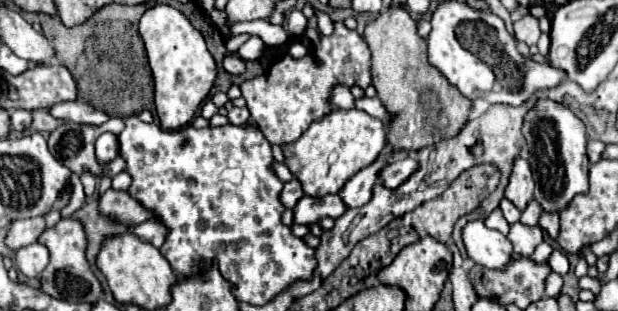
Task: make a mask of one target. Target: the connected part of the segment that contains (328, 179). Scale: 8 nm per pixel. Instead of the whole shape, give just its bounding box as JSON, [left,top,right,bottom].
[282,108,386,198]

